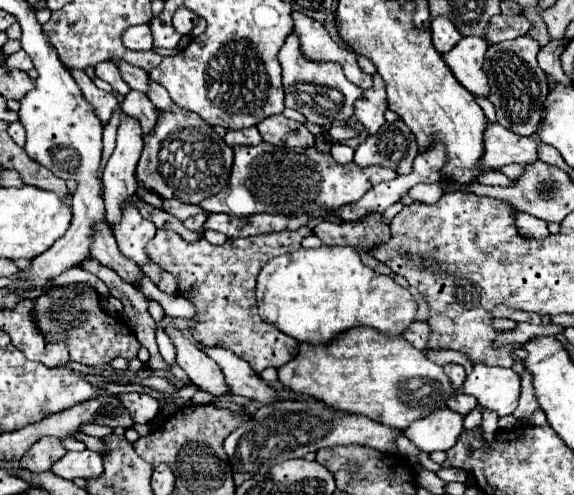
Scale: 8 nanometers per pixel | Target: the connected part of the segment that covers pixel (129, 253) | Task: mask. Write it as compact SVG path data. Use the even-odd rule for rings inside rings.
M133 200L123 204L123 214L121 214L119 224L113 226L113 236L117 240L121 254L125 258L131 258L139 268L151 262L145 246L155 236L155 232L157 232L155 224L141 216Z

